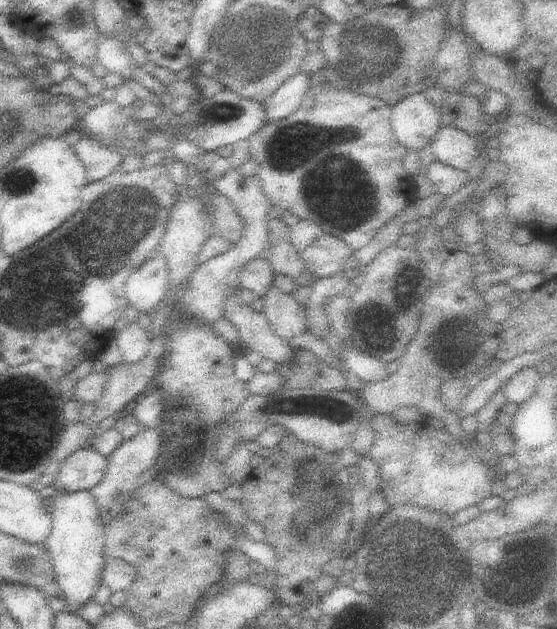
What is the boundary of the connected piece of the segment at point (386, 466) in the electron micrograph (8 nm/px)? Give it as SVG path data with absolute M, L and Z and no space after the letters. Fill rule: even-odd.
M396 415L370 416L370 428L376 434L370 458L374 458L380 466L380 490L390 509L403 504L420 504L454 516L458 510L480 504L484 498L491 496L490 470L478 451L468 450L458 438L452 438L444 426L434 428L418 421L412 421L404 428L402 426L404 424L396 420ZM388 440L396 442L392 444L392 454L388 454Z

